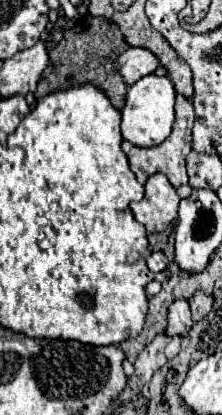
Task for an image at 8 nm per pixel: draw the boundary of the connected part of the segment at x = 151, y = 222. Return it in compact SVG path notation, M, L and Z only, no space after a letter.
M162 173L150 175L144 189L144 197L130 203L130 209L148 233L160 233L176 219L180 197Z

